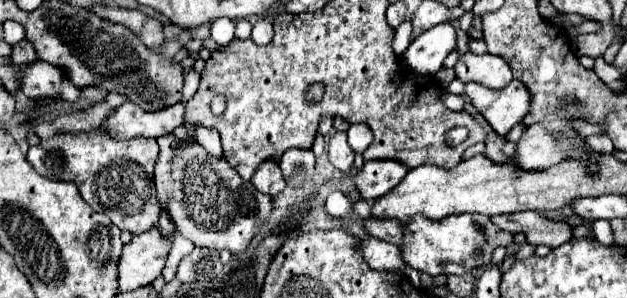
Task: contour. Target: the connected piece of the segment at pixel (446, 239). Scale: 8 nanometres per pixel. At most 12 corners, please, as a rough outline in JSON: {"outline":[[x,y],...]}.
{"outline":[[482,214],[402,224],[404,264],[462,276],[510,246]]}

